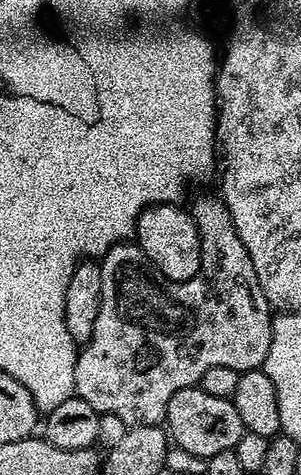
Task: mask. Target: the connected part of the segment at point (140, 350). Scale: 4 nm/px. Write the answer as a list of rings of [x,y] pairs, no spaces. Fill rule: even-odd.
[[[213,195],[213,197],[208,197],[205,201],[197,203],[196,209],[194,208],[194,220],[200,226],[200,239],[204,246],[202,263],[200,269],[194,275],[194,279],[189,281],[157,279],[150,272],[140,246],[135,243],[116,245],[110,252],[105,253],[99,262],[100,274],[102,275],[102,299],[98,307],[98,320],[94,322],[94,335],[90,335],[88,342],[76,354],[76,366],[74,367],[75,396],[82,398],[86,403],[90,403],[90,407],[94,407],[96,413],[118,415],[118,419],[122,419],[122,423],[126,423],[130,427],[133,425],[160,425],[167,418],[170,399],[174,399],[174,395],[178,391],[199,386],[202,375],[206,375],[206,371],[210,371],[210,367],[230,367],[235,369],[237,373],[242,374],[248,369],[261,368],[266,355],[270,351],[274,309],[273,306],[268,304],[266,295],[258,283],[258,275],[254,275],[254,263],[250,263],[250,255],[246,251],[242,239],[238,239],[238,231],[234,227],[230,211],[224,206],[223,200],[219,196]]]

